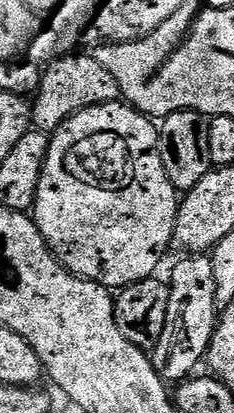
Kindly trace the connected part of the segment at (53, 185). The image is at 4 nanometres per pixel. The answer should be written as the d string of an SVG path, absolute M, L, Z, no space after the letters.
M127 102L95 104L89 108L84 108L78 114L74 114L59 130L51 133L42 178L38 182L34 219L53 256L76 276L81 276L83 280L93 280L95 284L100 284L109 290L129 288L132 284L153 279L157 275L156 267L163 262L164 255L168 252L168 247L170 249L173 247L176 235L177 207L178 189L170 182L170 178L162 166L160 133L157 125L149 117L141 114L138 109L133 108L131 104Z

